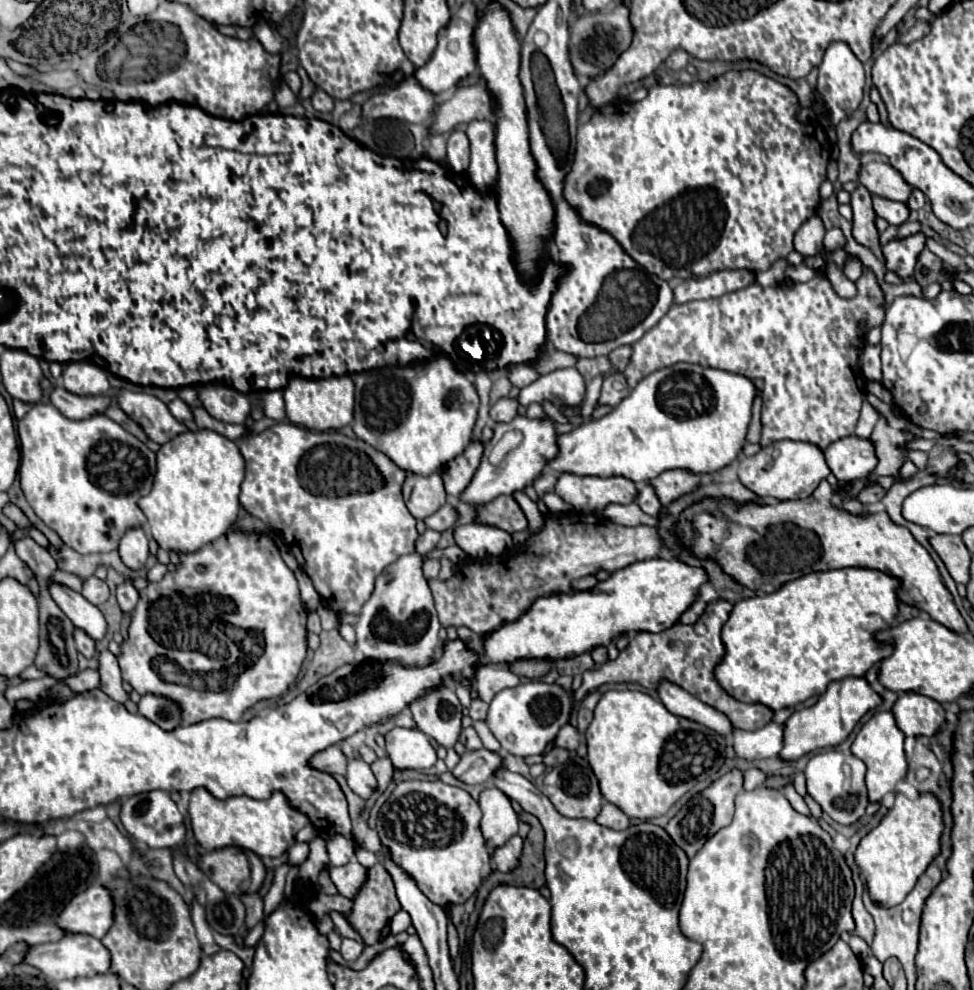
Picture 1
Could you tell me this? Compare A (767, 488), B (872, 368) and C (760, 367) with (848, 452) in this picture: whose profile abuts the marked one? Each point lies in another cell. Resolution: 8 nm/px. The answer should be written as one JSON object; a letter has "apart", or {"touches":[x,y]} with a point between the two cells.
{"A":{"touches":[826,461]},"B":"apart","C":{"touches":[837,439]}}

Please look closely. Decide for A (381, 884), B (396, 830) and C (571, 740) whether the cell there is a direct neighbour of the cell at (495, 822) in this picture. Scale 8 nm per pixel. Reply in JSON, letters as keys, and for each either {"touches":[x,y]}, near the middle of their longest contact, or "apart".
{"A":"apart","B":{"touches":[480,829]},"C":"apart"}

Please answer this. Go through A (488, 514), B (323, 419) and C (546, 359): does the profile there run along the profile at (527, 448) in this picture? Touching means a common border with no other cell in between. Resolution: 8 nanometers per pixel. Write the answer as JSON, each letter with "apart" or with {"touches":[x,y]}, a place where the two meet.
{"A":{"touches":[494,497]},"B":"apart","C":"apart"}

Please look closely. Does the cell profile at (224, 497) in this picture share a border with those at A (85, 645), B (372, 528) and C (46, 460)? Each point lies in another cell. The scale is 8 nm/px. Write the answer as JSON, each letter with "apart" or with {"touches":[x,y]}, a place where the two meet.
{"A":"apart","B":{"touches":[243,474]},"C":{"touches":[149,491]}}

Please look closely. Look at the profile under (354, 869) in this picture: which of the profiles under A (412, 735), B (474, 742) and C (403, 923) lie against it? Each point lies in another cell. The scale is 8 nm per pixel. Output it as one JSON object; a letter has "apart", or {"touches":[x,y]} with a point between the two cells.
{"A":"apart","B":"apart","C":"apart"}

